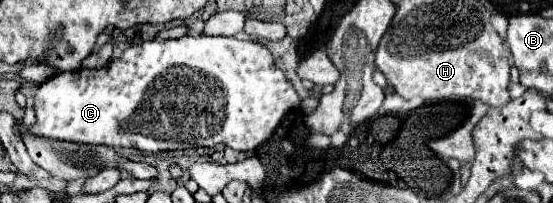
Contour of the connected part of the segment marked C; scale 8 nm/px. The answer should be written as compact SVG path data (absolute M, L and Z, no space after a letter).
M202 33L130 45L120 59L100 69L76 69L46 79L36 93L38 123L34 125L34 133L78 143L138 147L152 155L158 151L218 145L236 151L254 151L270 139L286 111L299 107L300 103L296 89L286 81L286 75L264 45L250 39L210 37Z

